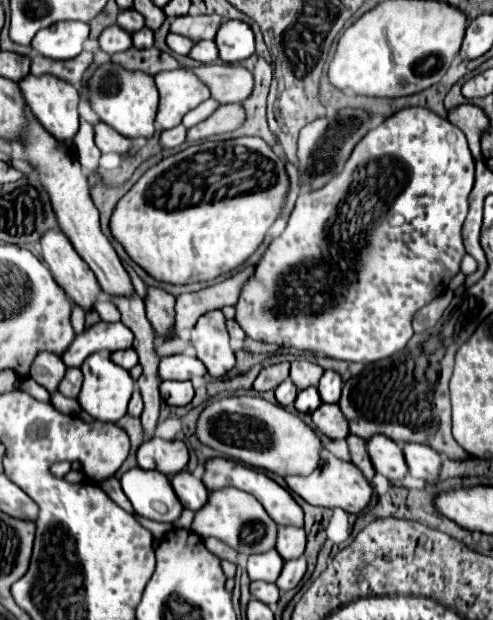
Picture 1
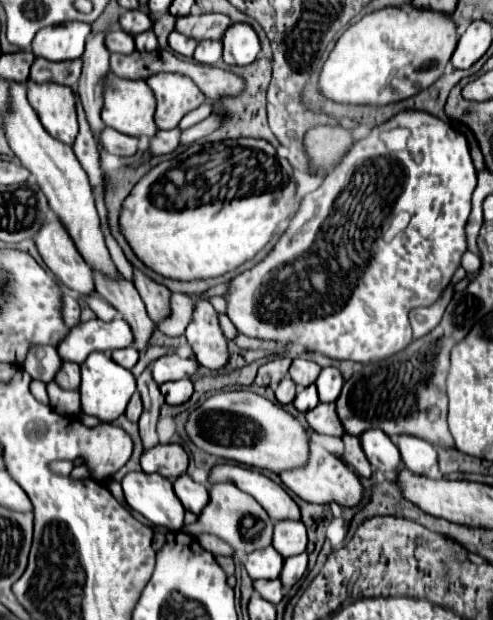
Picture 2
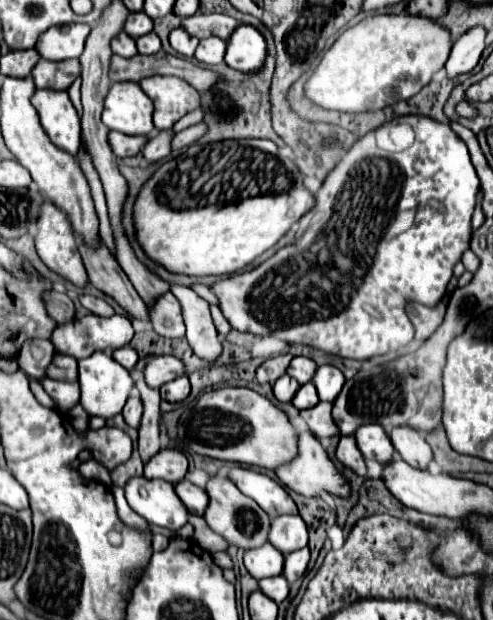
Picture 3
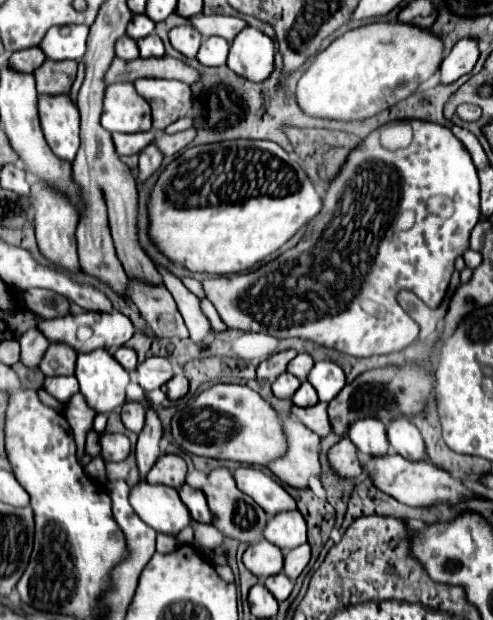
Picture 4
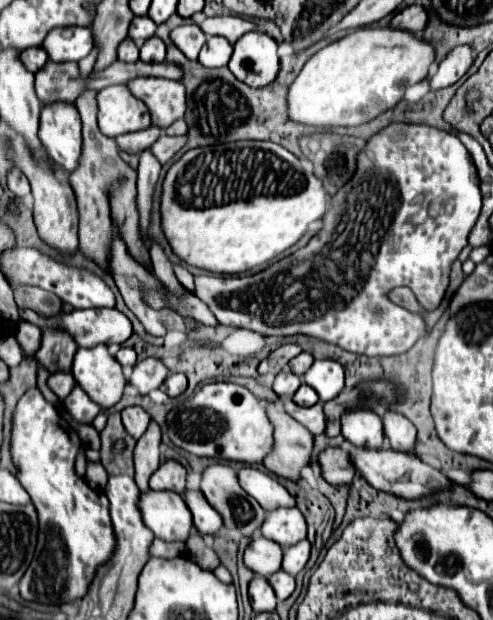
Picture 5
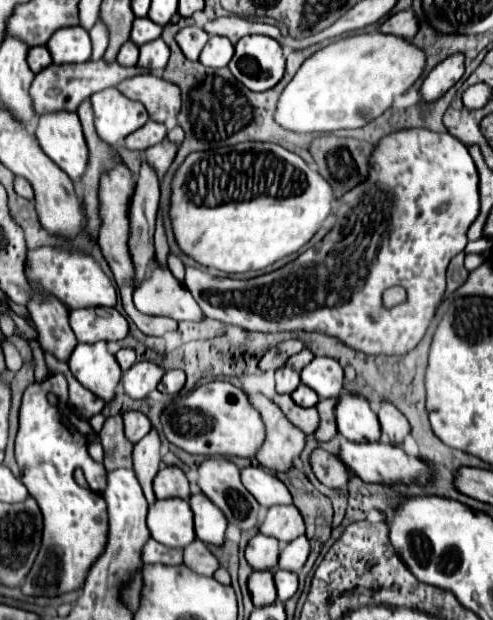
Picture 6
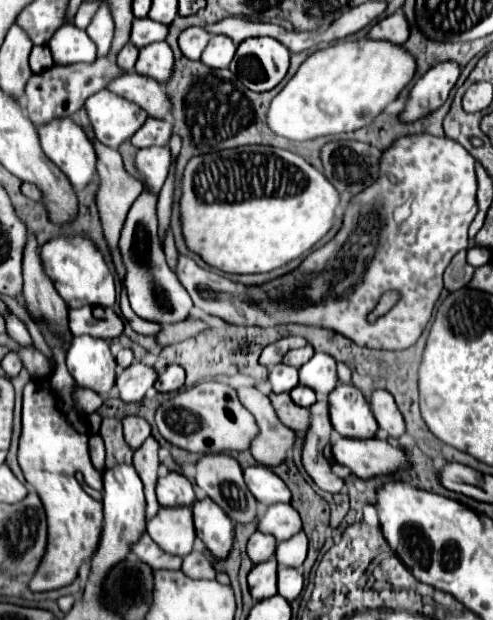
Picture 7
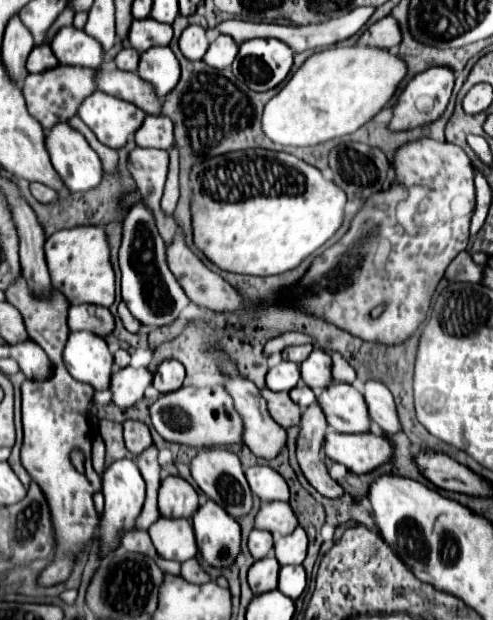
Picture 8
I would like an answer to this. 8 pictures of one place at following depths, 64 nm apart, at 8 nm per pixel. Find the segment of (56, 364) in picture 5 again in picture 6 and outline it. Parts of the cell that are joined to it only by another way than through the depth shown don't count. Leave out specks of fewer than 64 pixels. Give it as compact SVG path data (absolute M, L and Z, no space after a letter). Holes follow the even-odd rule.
M38 282L28 284L32 288L32 294L26 308L38 328L38 342L44 350L52 352L58 360L66 362L70 358L70 352L78 344L68 324L68 308Z

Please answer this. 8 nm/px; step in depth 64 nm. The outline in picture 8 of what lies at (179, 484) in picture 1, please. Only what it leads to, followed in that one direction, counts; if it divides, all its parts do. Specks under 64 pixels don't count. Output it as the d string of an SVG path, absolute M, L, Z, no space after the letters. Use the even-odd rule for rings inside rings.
M212 500L198 508L192 522L202 560L214 568L230 568L240 554L240 524Z

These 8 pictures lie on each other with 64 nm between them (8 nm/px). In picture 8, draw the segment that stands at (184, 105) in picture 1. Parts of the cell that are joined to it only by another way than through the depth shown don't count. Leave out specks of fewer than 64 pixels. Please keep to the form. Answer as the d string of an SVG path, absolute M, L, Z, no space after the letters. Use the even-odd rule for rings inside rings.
M100 68L94 76L94 82L104 94L132 102L146 114L160 114L160 100L154 96L150 84L146 84L138 74L118 68Z

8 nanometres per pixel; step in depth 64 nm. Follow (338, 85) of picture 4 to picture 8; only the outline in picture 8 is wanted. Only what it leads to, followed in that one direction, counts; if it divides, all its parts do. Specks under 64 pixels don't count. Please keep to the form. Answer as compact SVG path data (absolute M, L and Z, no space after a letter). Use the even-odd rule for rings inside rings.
M336 46L312 54L296 74L286 82L286 86L266 104L262 114L262 132L276 144L282 146L318 146L322 142L342 138L356 132L372 116L376 116L386 102L394 96L400 80L406 76L406 64L398 60L396 54L380 48L362 46Z

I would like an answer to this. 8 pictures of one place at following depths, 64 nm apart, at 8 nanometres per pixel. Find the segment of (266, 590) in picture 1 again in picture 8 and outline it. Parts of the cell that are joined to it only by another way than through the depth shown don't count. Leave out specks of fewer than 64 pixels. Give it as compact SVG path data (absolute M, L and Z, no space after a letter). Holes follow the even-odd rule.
M282 566L278 576L278 590L292 600L296 600L306 588L306 572L304 566Z

